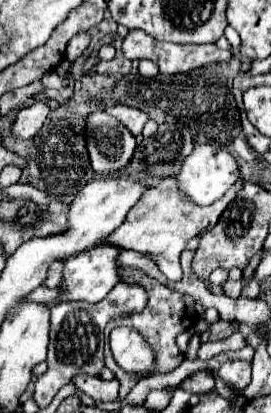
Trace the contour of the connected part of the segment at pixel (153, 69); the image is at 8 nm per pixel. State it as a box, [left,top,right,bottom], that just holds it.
[138,59,159,78]

